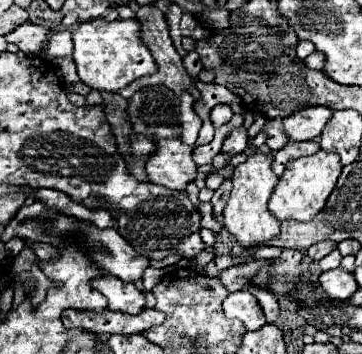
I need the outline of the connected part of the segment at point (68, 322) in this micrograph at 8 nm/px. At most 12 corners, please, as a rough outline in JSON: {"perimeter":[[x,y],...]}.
{"perimeter":[[143,309],[75,311],[61,315],[65,327],[99,335],[131,335],[161,325],[165,313]]}

